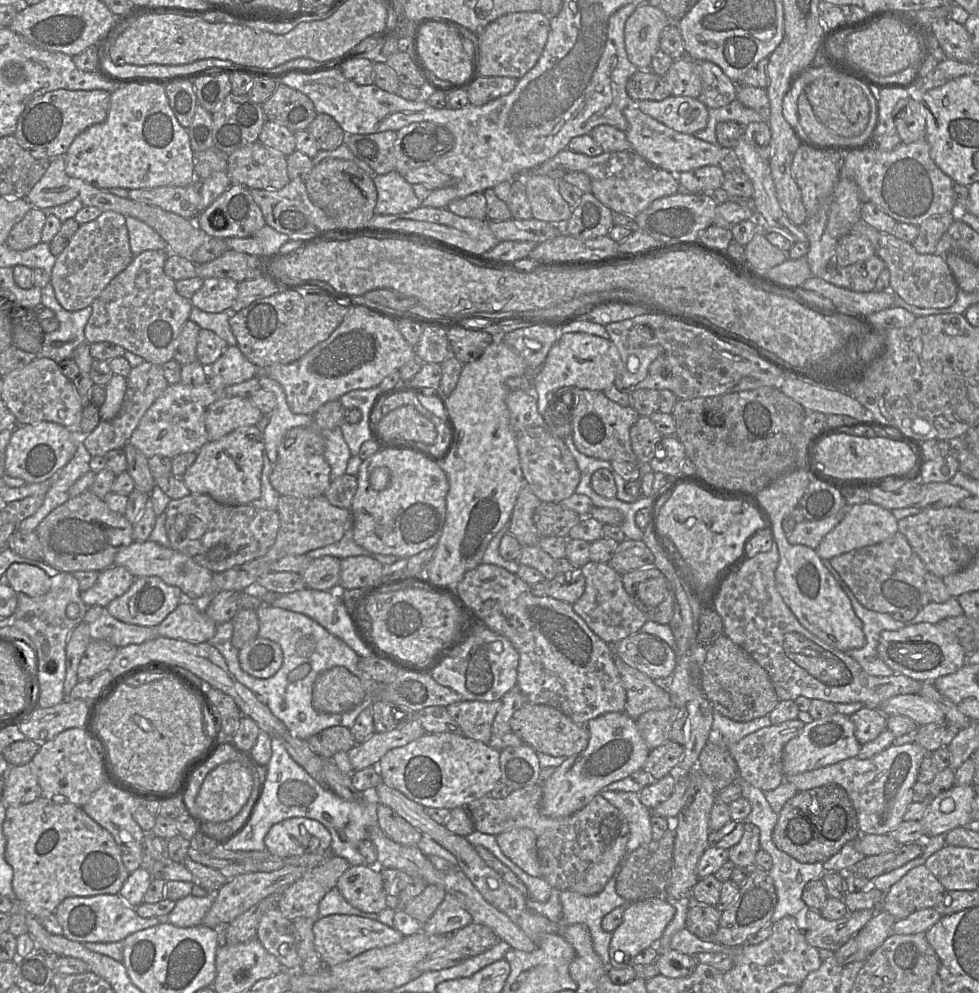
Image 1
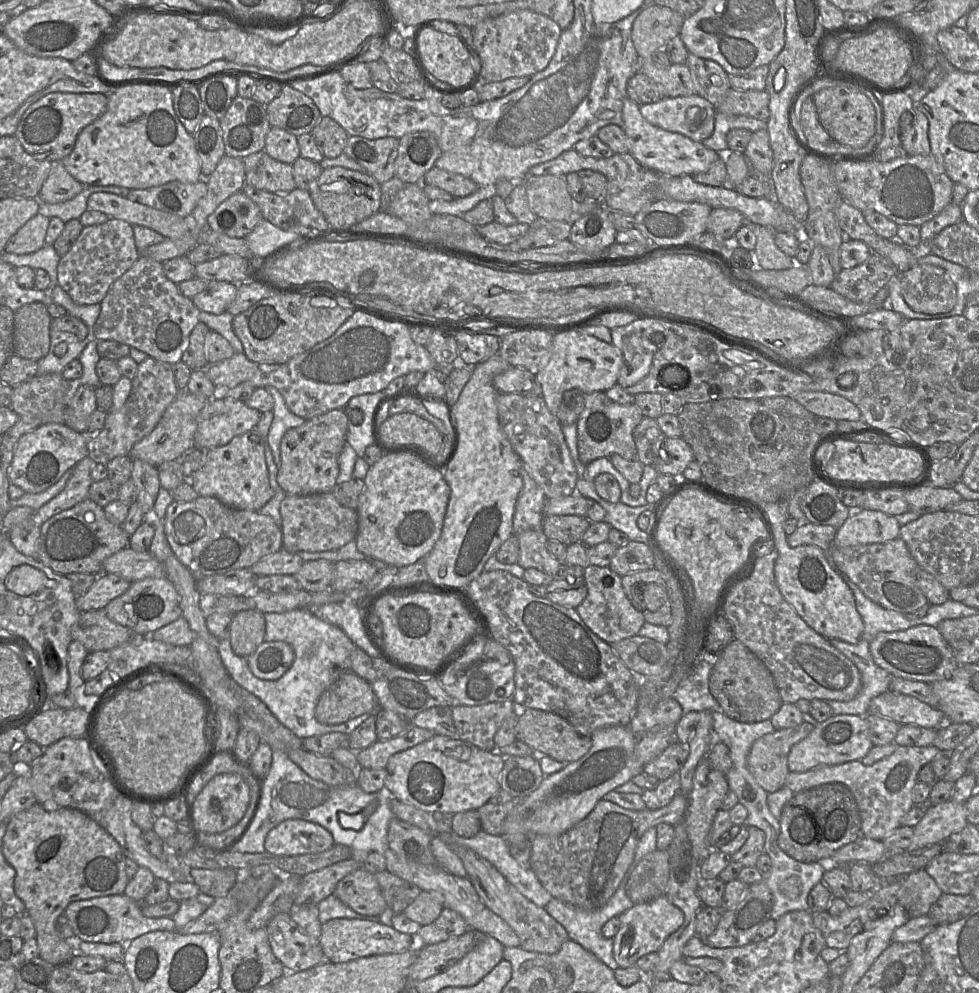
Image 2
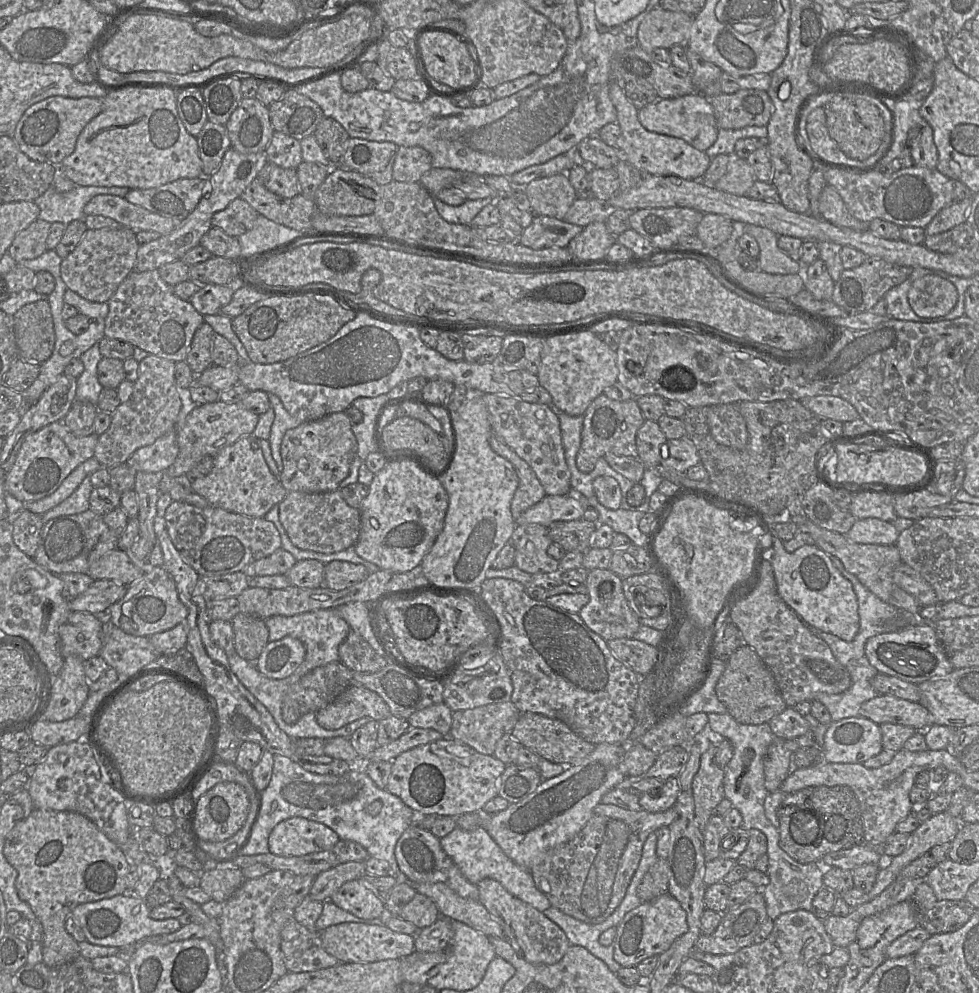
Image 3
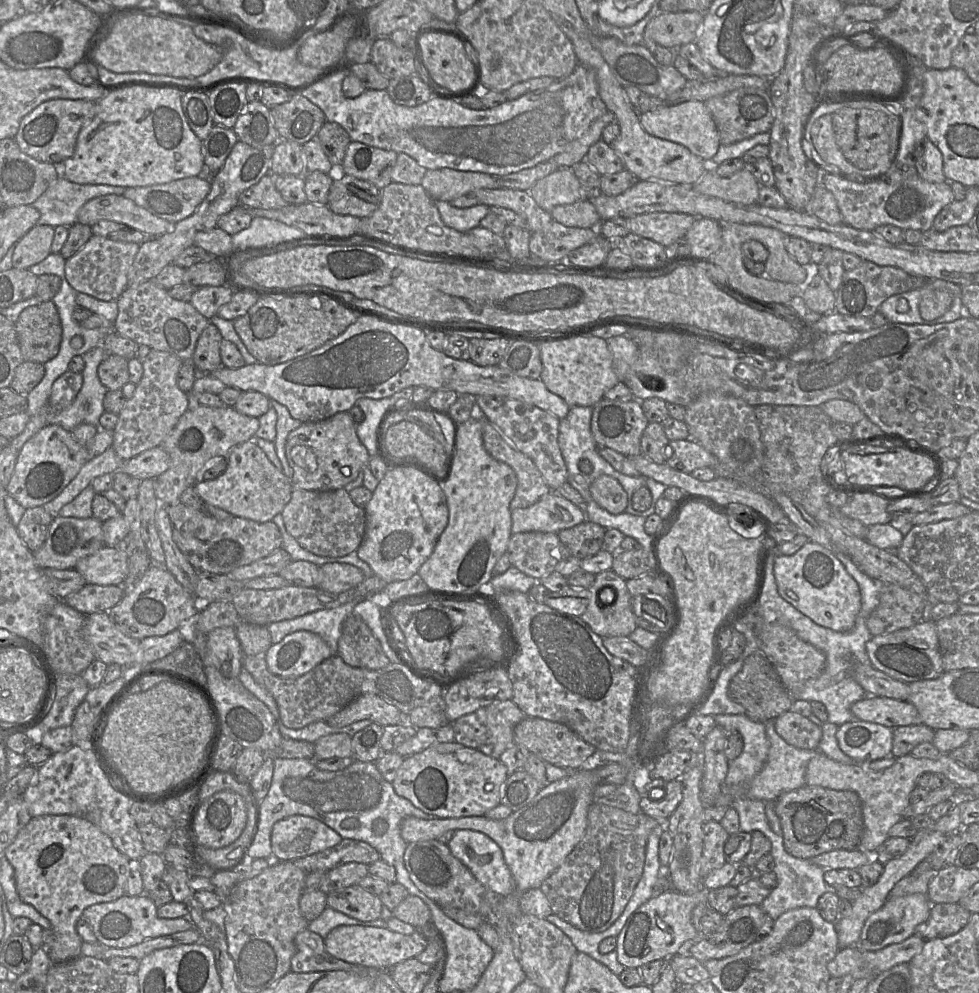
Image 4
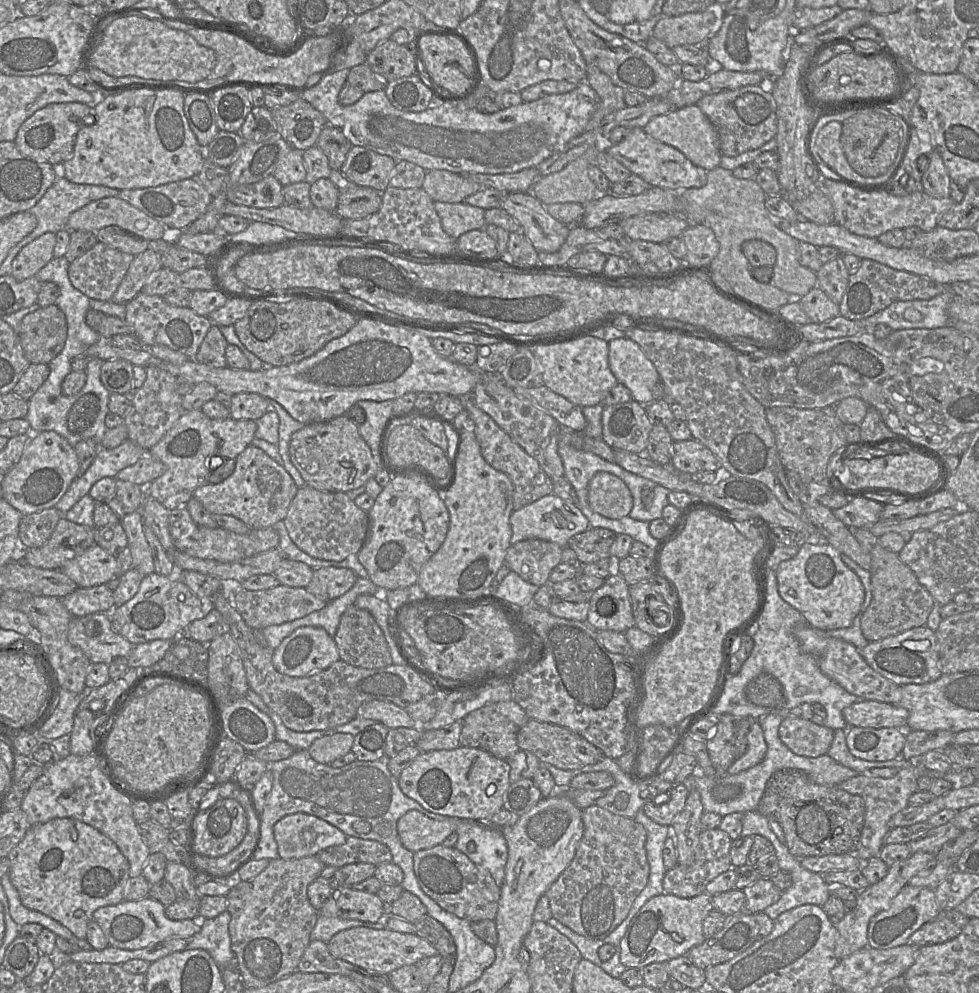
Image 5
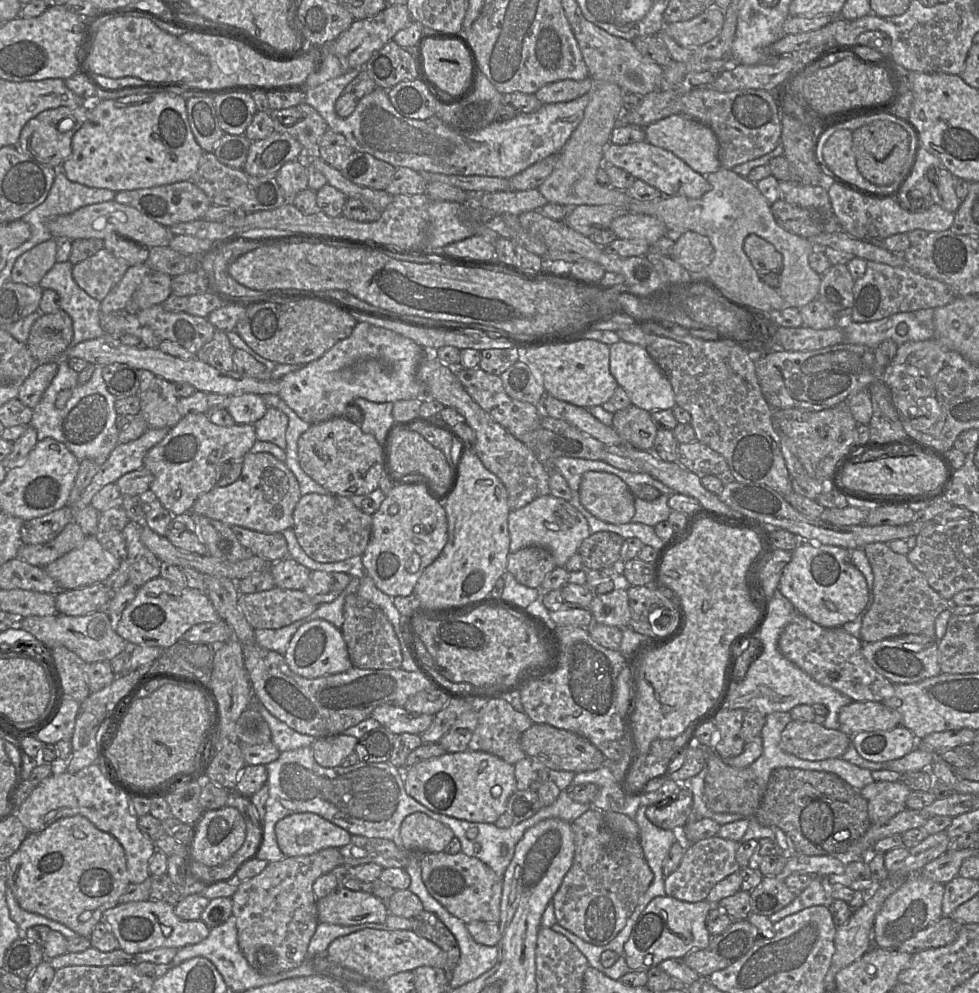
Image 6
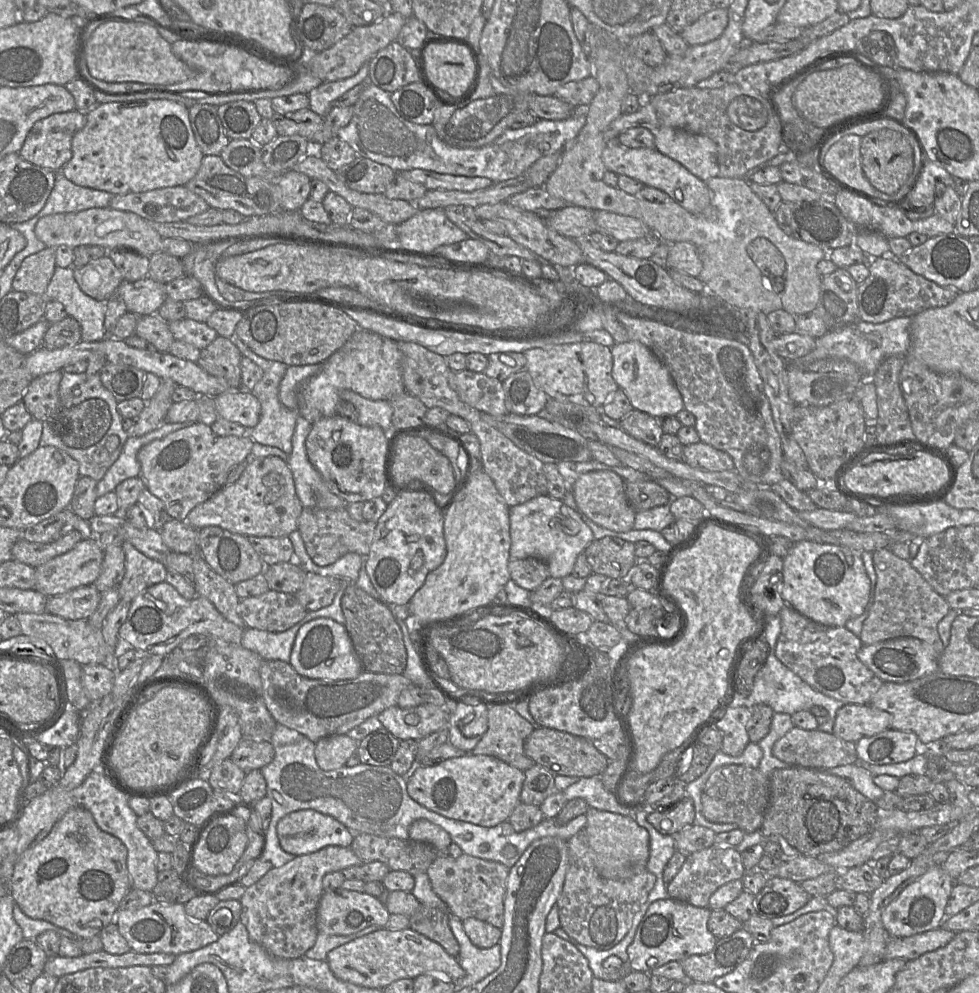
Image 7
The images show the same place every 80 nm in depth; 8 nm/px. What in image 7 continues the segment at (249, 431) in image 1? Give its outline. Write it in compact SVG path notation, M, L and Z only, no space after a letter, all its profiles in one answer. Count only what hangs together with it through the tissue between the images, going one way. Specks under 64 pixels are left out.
M277 456L251 457L240 478L193 508L186 523L196 530L218 526L246 537L284 537L297 530L302 510L287 462Z

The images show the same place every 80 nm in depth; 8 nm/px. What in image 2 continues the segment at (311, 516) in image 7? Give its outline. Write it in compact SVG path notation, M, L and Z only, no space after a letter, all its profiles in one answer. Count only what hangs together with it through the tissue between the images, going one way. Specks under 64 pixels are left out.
M332 492L311 495L286 495L280 505L282 549L291 553L337 550L358 533L359 516L355 509L342 506Z

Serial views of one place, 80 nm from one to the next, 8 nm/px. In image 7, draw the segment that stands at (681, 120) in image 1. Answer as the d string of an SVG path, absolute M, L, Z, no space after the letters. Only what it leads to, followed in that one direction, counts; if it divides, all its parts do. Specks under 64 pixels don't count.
M660 126L651 130L655 148L662 154L679 162L693 175L703 181L719 175L717 144L705 135Z

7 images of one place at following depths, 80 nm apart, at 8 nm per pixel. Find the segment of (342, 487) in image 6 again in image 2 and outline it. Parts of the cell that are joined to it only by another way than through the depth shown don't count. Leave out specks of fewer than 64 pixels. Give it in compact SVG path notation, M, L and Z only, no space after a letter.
M334 409L289 429L280 444L281 466L277 482L287 495L331 492L339 475L338 459L346 443L349 419L345 409Z

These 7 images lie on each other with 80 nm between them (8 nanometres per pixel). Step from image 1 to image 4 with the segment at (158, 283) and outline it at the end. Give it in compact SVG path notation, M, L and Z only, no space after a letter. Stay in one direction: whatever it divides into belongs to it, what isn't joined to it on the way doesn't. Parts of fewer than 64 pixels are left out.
M154 280L146 281L135 288L126 287L116 302L118 315L113 322L114 332L138 345L172 353L182 361L191 361L197 340L210 323L190 302L173 299Z

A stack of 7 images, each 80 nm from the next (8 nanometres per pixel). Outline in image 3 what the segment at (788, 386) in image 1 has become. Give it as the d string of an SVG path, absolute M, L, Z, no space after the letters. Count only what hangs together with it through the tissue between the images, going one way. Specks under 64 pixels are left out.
M831 395L808 396L799 401L821 419L847 422L861 418L856 408L840 397Z

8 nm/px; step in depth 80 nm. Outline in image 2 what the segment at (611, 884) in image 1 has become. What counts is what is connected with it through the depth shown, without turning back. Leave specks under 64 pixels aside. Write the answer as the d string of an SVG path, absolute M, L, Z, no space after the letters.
M627 874L622 880L619 888L616 890L607 904L602 908L593 911L587 911L556 898L552 898L552 900L545 907L547 913L564 927L570 940L578 943L583 948L591 952L612 970L619 968L619 965L613 957L613 939L605 938L603 936L602 927L611 918L617 916L619 917L622 913L634 906L634 903L626 893L626 883L628 876L629 874Z

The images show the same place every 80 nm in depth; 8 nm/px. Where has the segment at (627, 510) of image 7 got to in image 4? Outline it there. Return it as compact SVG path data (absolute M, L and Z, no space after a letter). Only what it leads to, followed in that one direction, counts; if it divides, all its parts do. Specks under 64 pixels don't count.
M600 475L590 485L590 493L597 505L610 514L617 515L625 512L628 496L615 478Z

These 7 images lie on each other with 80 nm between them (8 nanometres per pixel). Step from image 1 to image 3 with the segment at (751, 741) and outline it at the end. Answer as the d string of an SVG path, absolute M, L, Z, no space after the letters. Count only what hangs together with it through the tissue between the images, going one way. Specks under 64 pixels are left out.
M812 728L806 734L791 740L781 739L774 735L774 741L769 745L766 755L763 758L764 785L769 793L779 791L780 785L789 775L792 754L802 747L814 746L814 734Z

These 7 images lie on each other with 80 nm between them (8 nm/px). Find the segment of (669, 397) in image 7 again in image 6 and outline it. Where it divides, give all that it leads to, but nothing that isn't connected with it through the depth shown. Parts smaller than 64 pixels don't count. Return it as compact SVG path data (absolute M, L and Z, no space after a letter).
M618 341L610 348L610 372L618 386L628 394L631 404L648 412L673 409L676 406L672 385L663 371L640 345Z

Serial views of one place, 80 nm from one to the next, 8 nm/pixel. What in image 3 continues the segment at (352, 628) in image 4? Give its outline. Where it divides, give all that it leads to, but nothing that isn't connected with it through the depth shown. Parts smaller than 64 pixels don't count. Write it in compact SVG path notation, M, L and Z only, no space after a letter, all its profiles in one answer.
M351 628L338 651L339 660L346 667L357 672L376 673L389 664L384 656L380 656L360 634Z

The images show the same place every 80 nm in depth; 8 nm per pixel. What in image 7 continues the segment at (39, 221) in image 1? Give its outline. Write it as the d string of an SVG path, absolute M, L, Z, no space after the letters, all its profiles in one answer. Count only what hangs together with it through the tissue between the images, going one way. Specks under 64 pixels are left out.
M52 247L26 257L13 278L12 290L45 295L56 267L55 257Z

